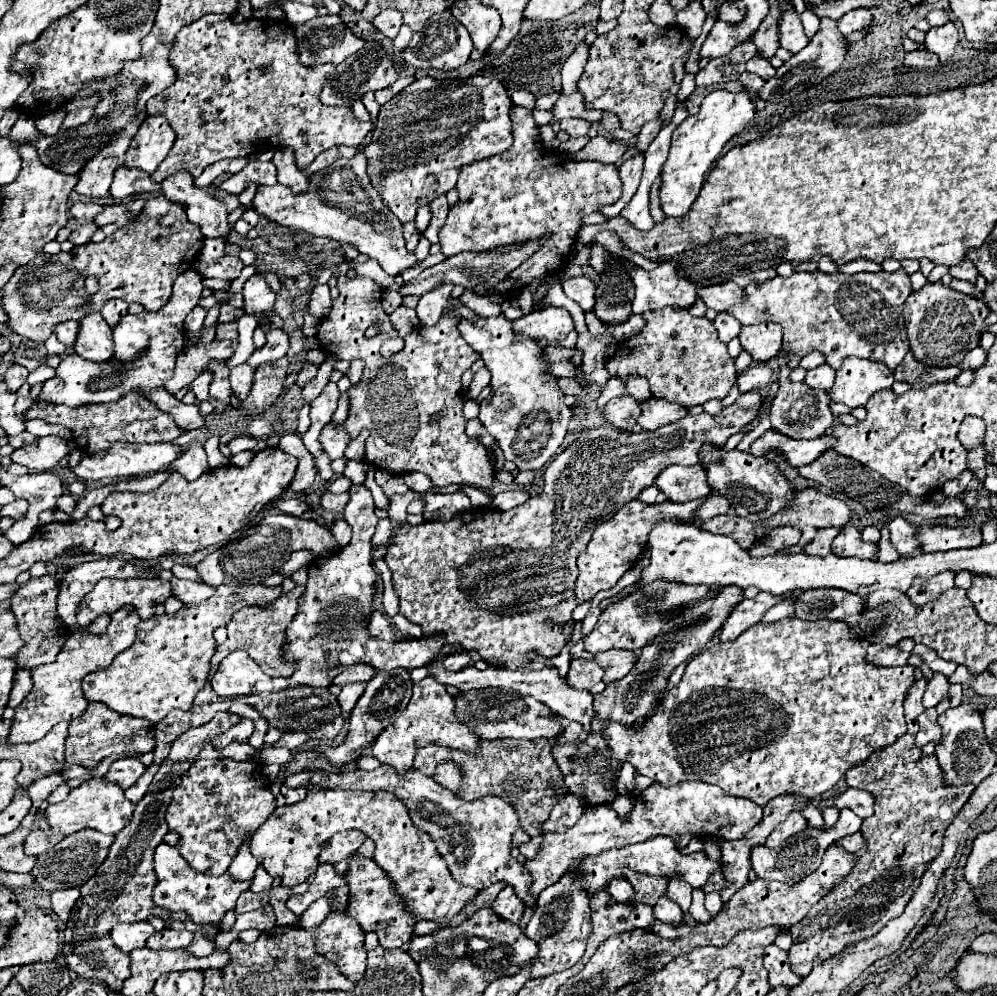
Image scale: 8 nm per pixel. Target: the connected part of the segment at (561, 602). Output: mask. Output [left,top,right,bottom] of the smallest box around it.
[385,390,763,668]

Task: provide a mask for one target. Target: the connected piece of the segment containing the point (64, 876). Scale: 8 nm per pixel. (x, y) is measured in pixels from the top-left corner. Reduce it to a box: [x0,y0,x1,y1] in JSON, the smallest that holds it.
[31,830,115,892]

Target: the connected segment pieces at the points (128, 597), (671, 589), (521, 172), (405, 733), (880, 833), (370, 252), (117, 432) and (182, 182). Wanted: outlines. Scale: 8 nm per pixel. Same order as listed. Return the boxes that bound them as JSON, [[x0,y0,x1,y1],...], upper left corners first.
[[77,578,171,628],[585,580,709,654],[439,106,621,300],[373,676,481,776],[789,678,975,976],[253,134,419,274],[25,392,183,454],[161,172,231,238]]

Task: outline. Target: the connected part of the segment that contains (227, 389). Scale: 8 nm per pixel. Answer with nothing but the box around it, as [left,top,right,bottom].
[203,360,231,406]

